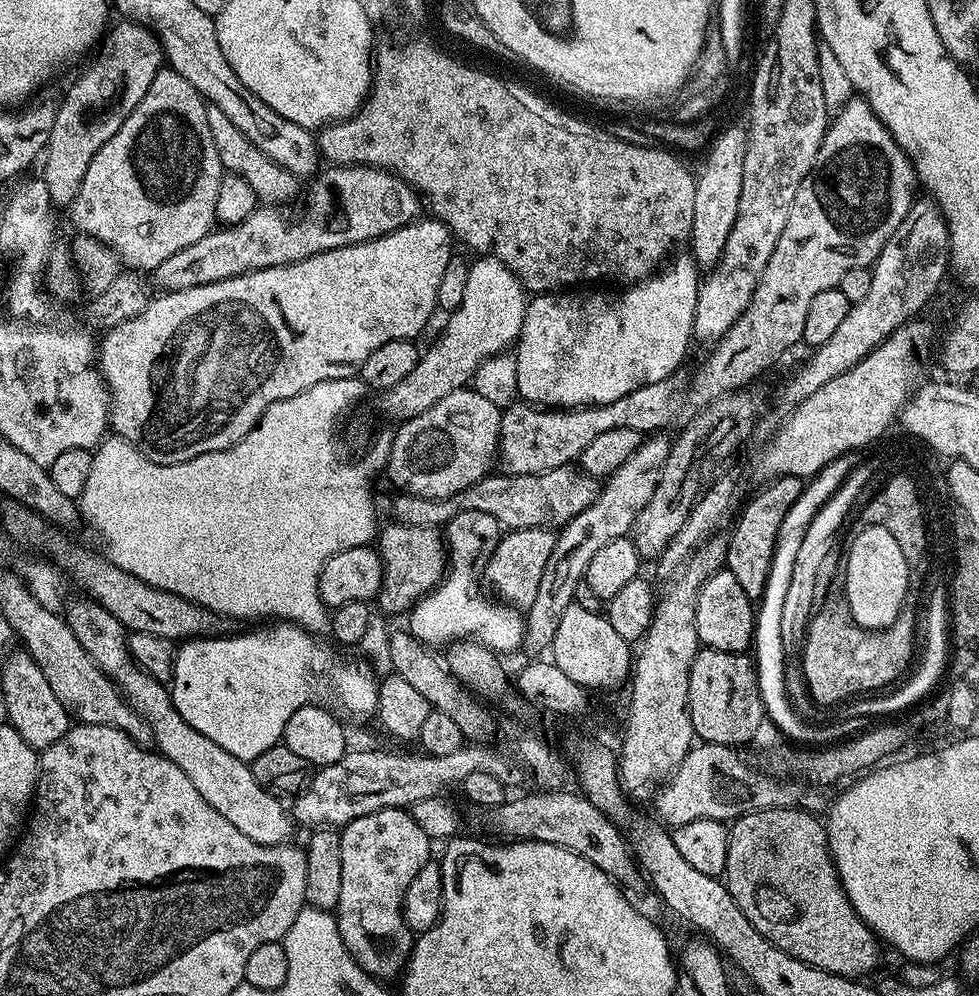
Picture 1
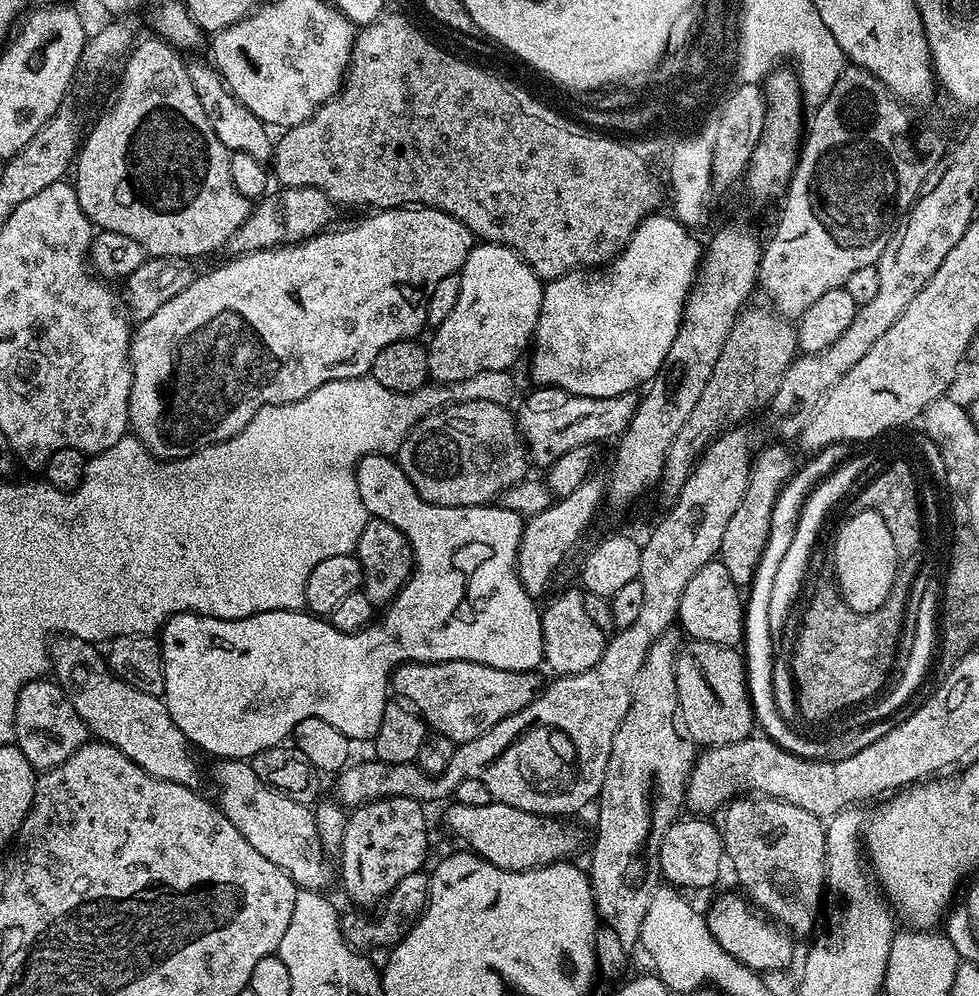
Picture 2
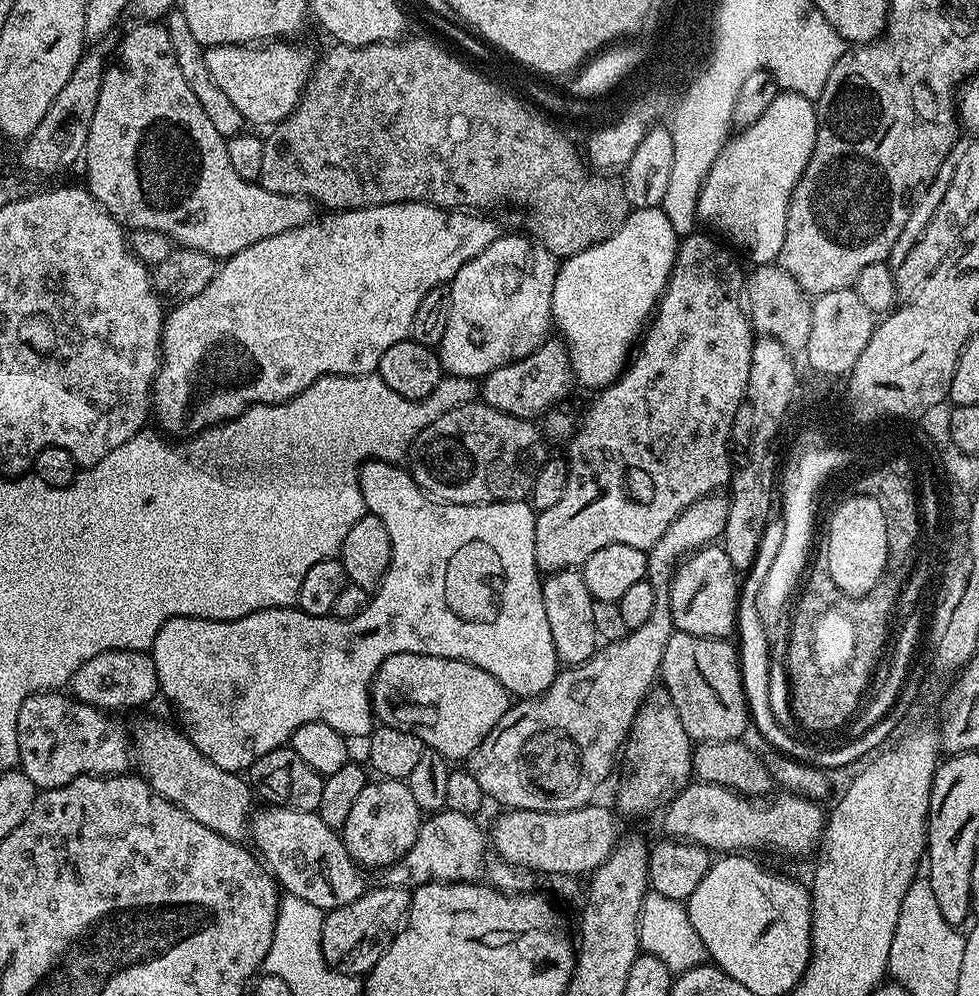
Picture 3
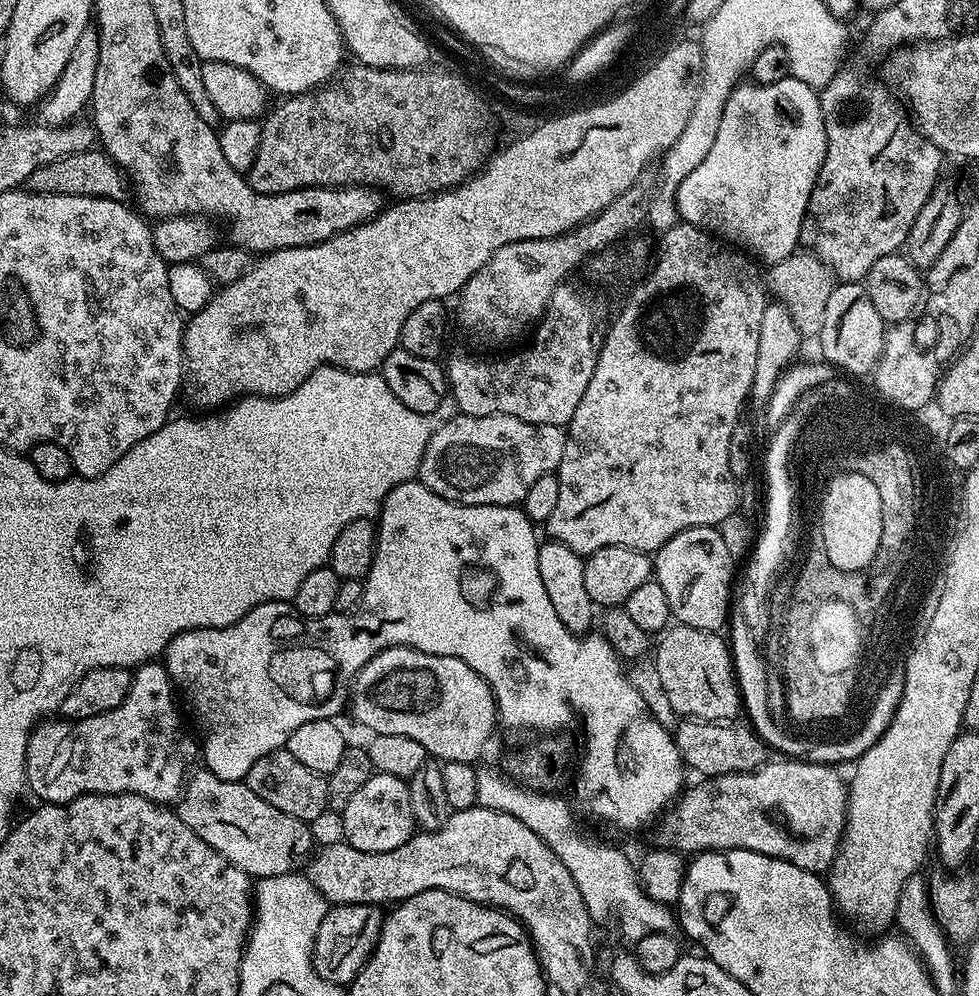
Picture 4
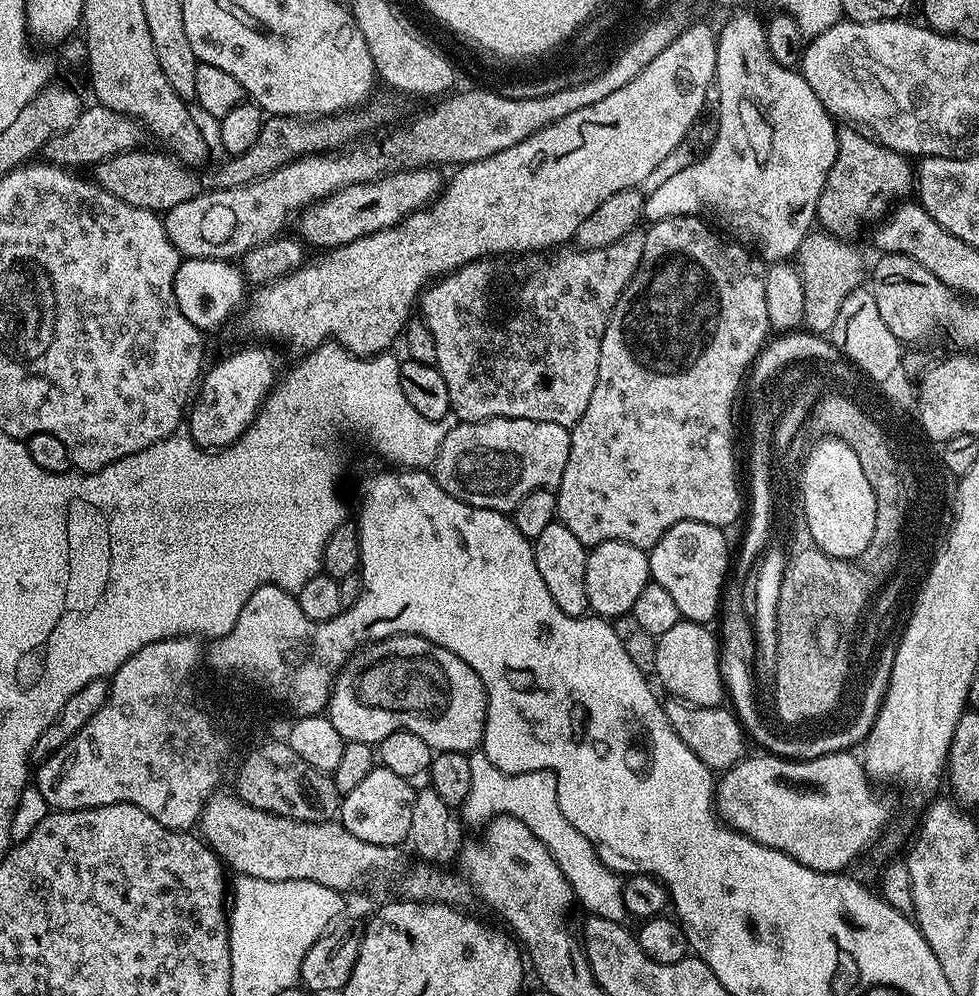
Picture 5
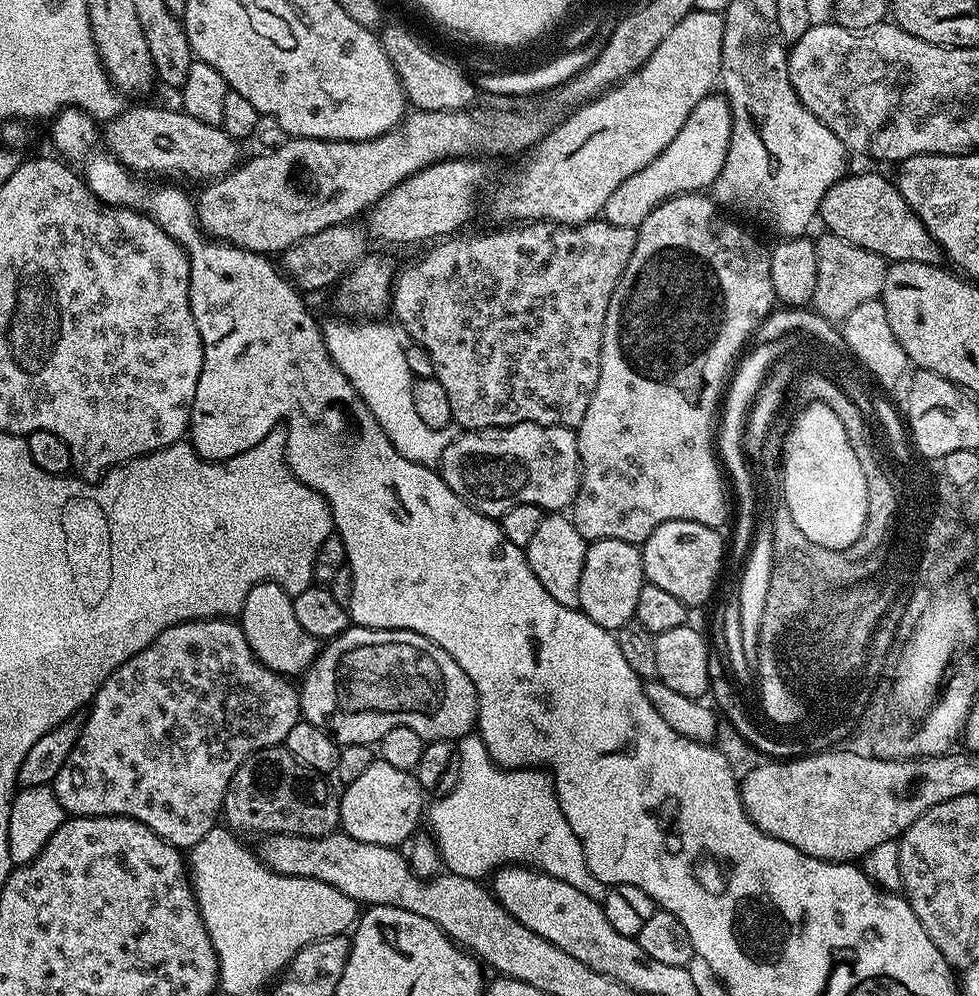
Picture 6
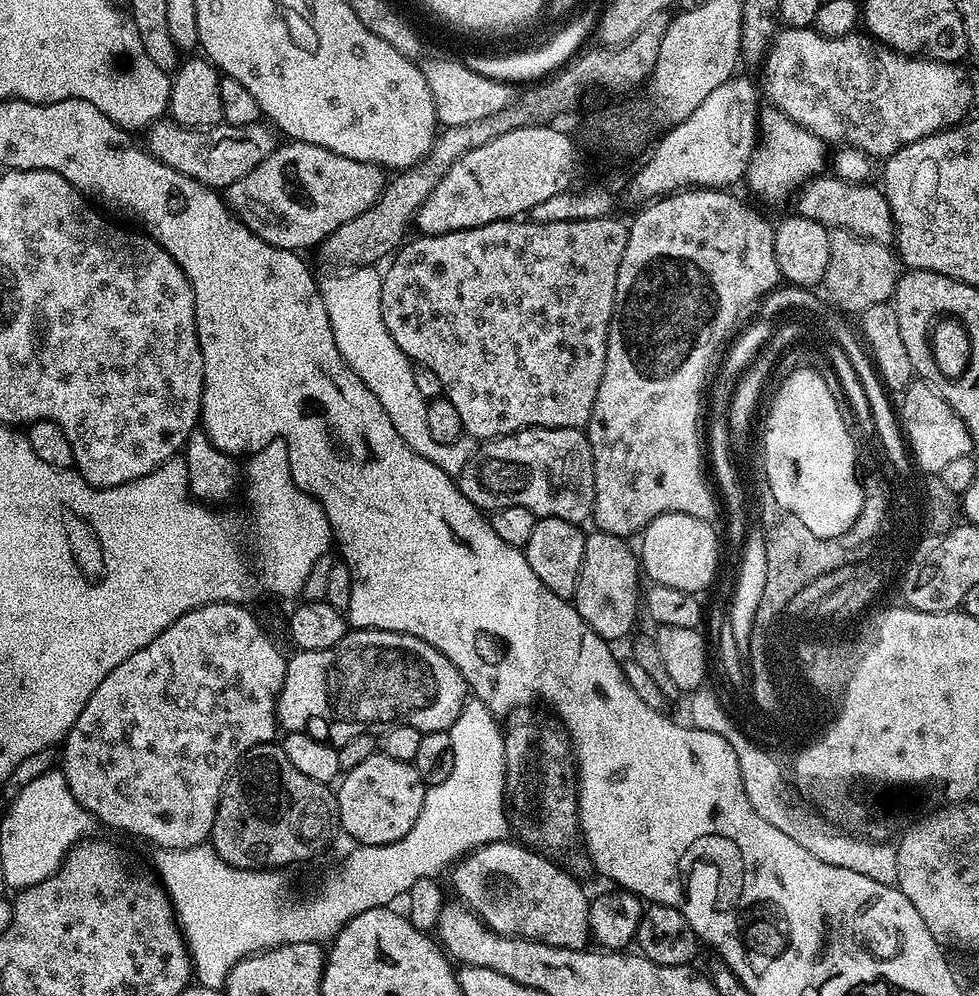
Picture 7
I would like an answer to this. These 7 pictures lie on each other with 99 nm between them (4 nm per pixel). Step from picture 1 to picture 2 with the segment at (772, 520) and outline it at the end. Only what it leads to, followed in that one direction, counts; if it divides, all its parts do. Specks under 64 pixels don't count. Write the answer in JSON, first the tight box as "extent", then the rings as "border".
{"extent":[718,446,794,590],"border":[[[765,446],[756,453],[752,469],[748,472],[746,494],[742,494],[742,502],[738,502],[738,510],[730,517],[726,531],[722,537],[722,546],[718,559],[730,578],[734,578],[736,587],[744,590],[751,585],[754,574],[758,570],[758,562],[762,558],[762,550],[766,550],[766,538],[770,534],[770,514],[774,510],[774,502],[778,501],[779,492],[784,488],[794,473],[792,456],[784,448]]]}

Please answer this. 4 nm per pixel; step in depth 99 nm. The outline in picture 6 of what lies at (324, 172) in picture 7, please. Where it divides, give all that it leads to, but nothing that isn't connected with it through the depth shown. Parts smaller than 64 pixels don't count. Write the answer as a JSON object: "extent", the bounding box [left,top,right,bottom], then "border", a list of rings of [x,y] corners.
{"extent":[194,106,549,254],"border":[[[472,106],[459,112],[409,111],[395,128],[373,140],[288,138],[285,144],[278,145],[273,152],[264,152],[253,160],[245,159],[228,175],[205,183],[201,187],[204,189],[200,197],[197,195],[194,200],[196,218],[205,233],[217,242],[227,242],[251,252],[282,254],[294,246],[294,242],[302,242],[302,238],[318,234],[318,230],[355,221],[359,212],[360,215],[367,213],[394,186],[415,172],[421,172],[426,166],[438,164],[442,160],[476,158],[484,154],[480,152],[510,152],[516,149],[524,152],[535,148],[549,131],[547,118],[536,112],[500,112],[497,116],[491,116]]]}

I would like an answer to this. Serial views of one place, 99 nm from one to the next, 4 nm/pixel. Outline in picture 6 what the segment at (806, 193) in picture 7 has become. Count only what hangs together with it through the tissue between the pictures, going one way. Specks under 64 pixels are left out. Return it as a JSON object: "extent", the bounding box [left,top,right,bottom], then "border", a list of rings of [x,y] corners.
{"extent":[819,172,942,264],"border":[[[864,172],[861,176],[852,175],[845,175],[843,180],[837,180],[834,186],[830,186],[830,190],[826,190],[820,203],[819,223],[824,223],[828,227],[825,229],[831,235],[842,238],[854,246],[862,246],[889,262],[905,260],[906,262],[940,264],[942,253],[936,244],[936,239],[930,234],[930,230],[926,230],[926,226],[918,218],[918,214],[914,214],[914,210],[908,205],[906,198],[902,198],[900,189],[896,187],[895,183],[889,177],[887,180],[886,177],[879,176],[876,172]]]}

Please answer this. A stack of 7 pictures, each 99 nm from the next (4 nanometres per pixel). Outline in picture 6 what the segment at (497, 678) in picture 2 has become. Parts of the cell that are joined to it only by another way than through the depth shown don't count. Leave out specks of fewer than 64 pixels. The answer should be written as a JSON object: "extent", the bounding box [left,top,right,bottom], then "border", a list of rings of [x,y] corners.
{"extent":[298,626,478,746],"border":[[[349,626],[343,634],[335,636],[321,647],[320,653],[316,655],[316,661],[310,665],[307,672],[303,673],[302,679],[298,684],[298,691],[300,693],[301,717],[307,723],[327,729],[327,731],[331,732],[333,740],[340,746],[345,744],[375,745],[388,731],[394,730],[394,726],[410,726],[410,730],[414,730],[414,734],[421,736],[425,742],[430,740],[459,741],[461,738],[469,735],[478,724],[476,719],[474,682],[470,682],[470,678],[466,678],[466,670],[462,670],[462,666],[458,666],[458,662],[454,662],[454,658],[450,658],[450,654],[446,654],[446,650],[442,650],[434,642],[430,642],[430,638],[426,638],[417,632],[402,630],[401,628],[361,628],[359,626]]]}

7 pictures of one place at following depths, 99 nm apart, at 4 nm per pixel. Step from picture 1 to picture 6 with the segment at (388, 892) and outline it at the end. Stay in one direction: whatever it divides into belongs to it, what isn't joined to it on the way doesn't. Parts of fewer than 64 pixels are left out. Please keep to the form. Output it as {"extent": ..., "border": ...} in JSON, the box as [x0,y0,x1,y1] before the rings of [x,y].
{"extent":[339,758,426,848],"border":[[[376,758],[354,782],[339,793],[340,828],[350,838],[367,844],[396,848],[412,839],[426,812],[426,793],[415,775]]]}

